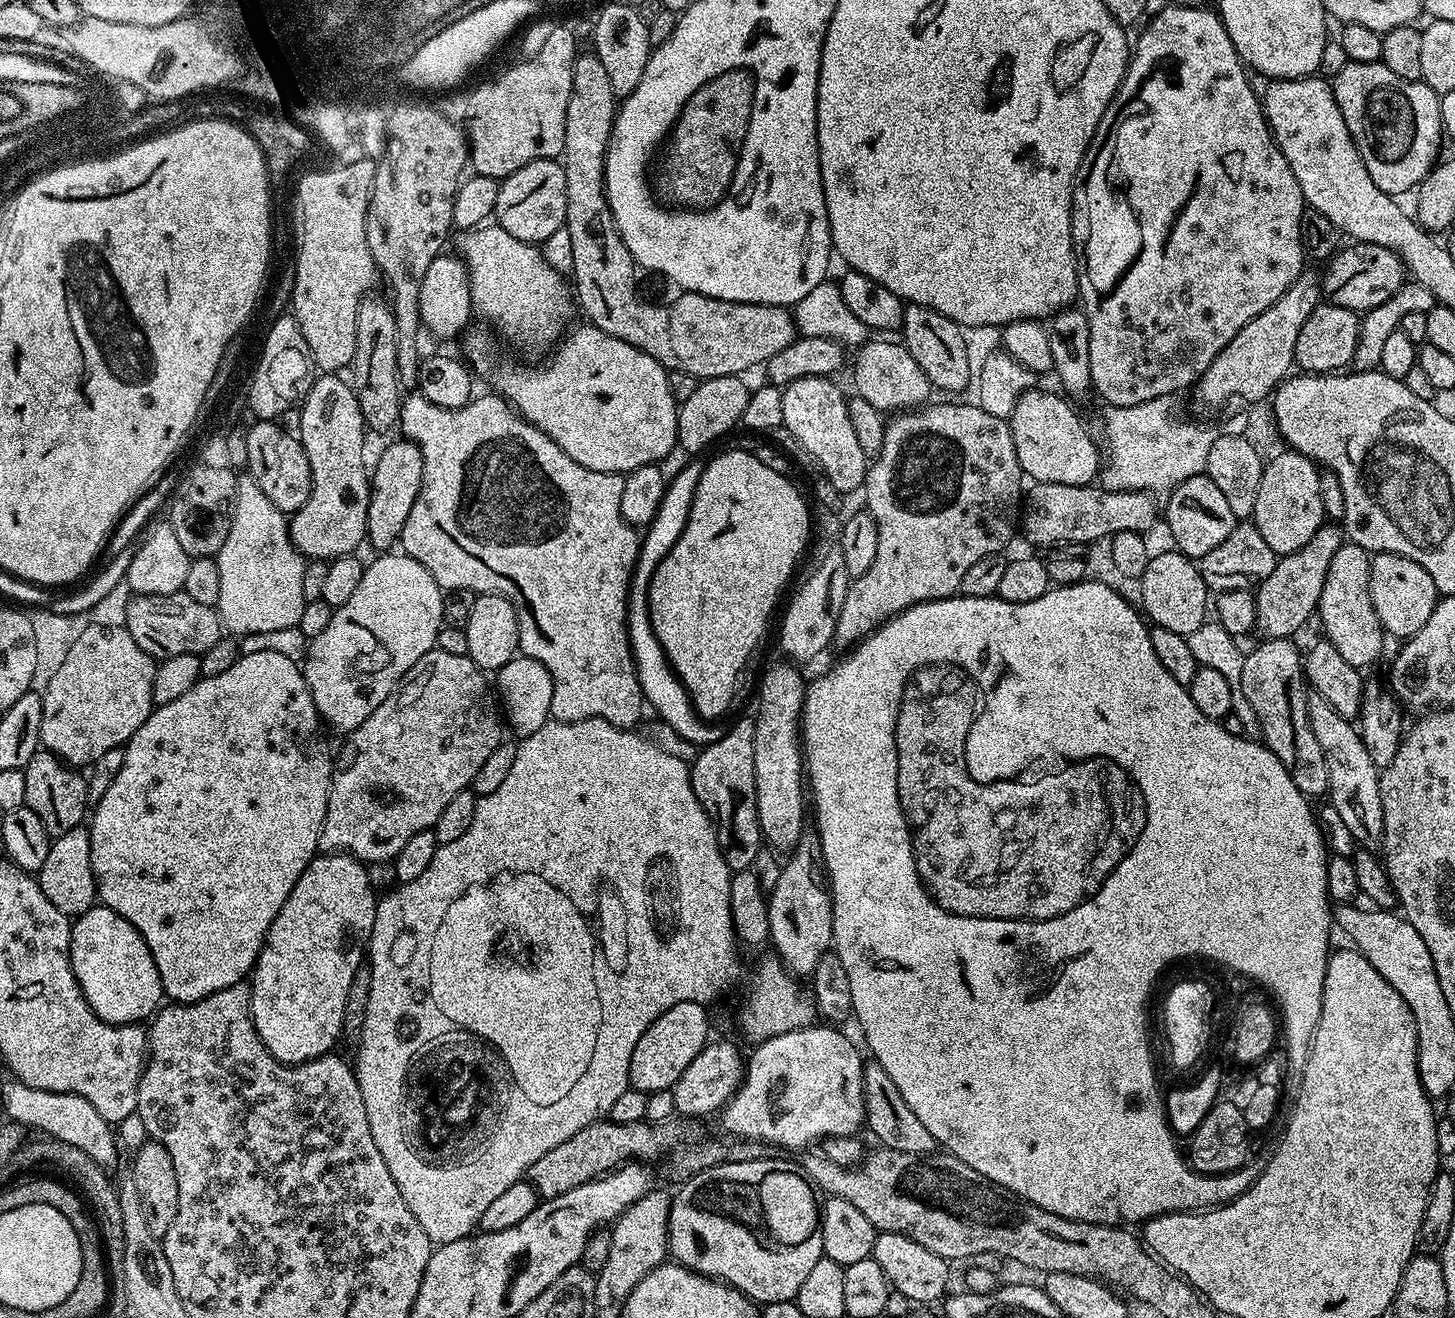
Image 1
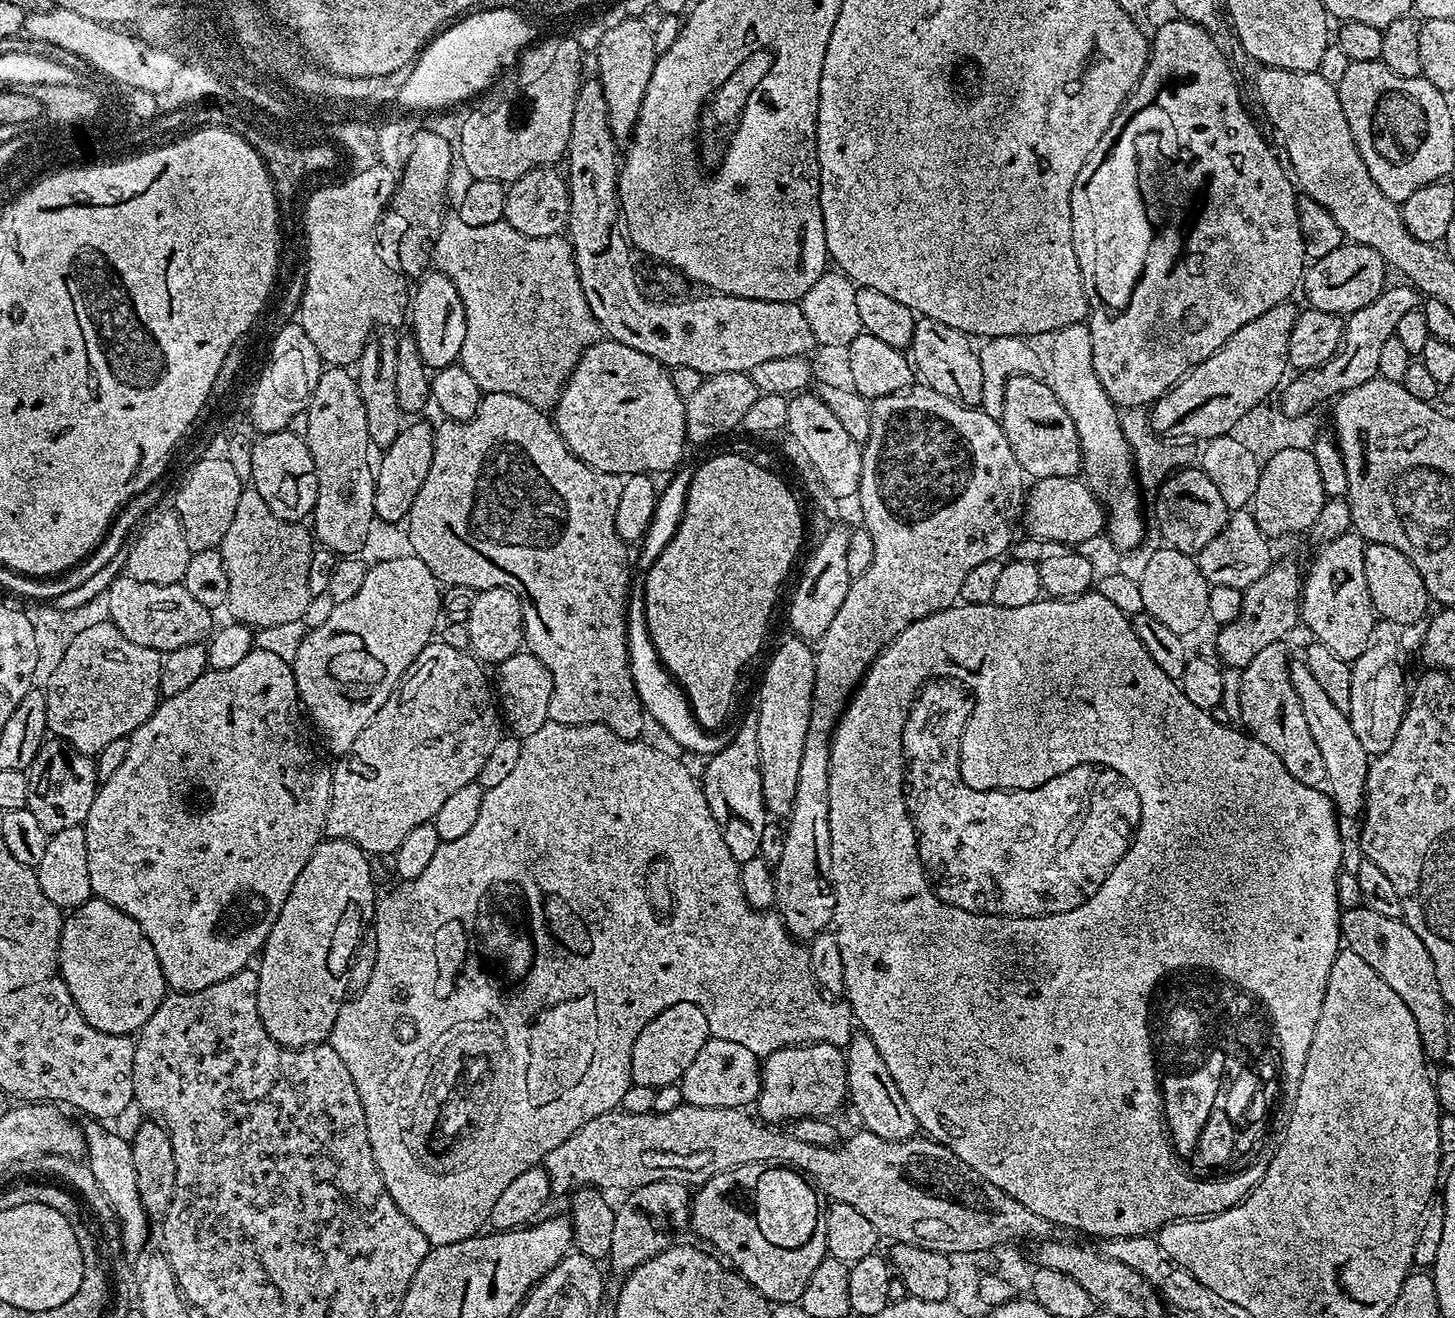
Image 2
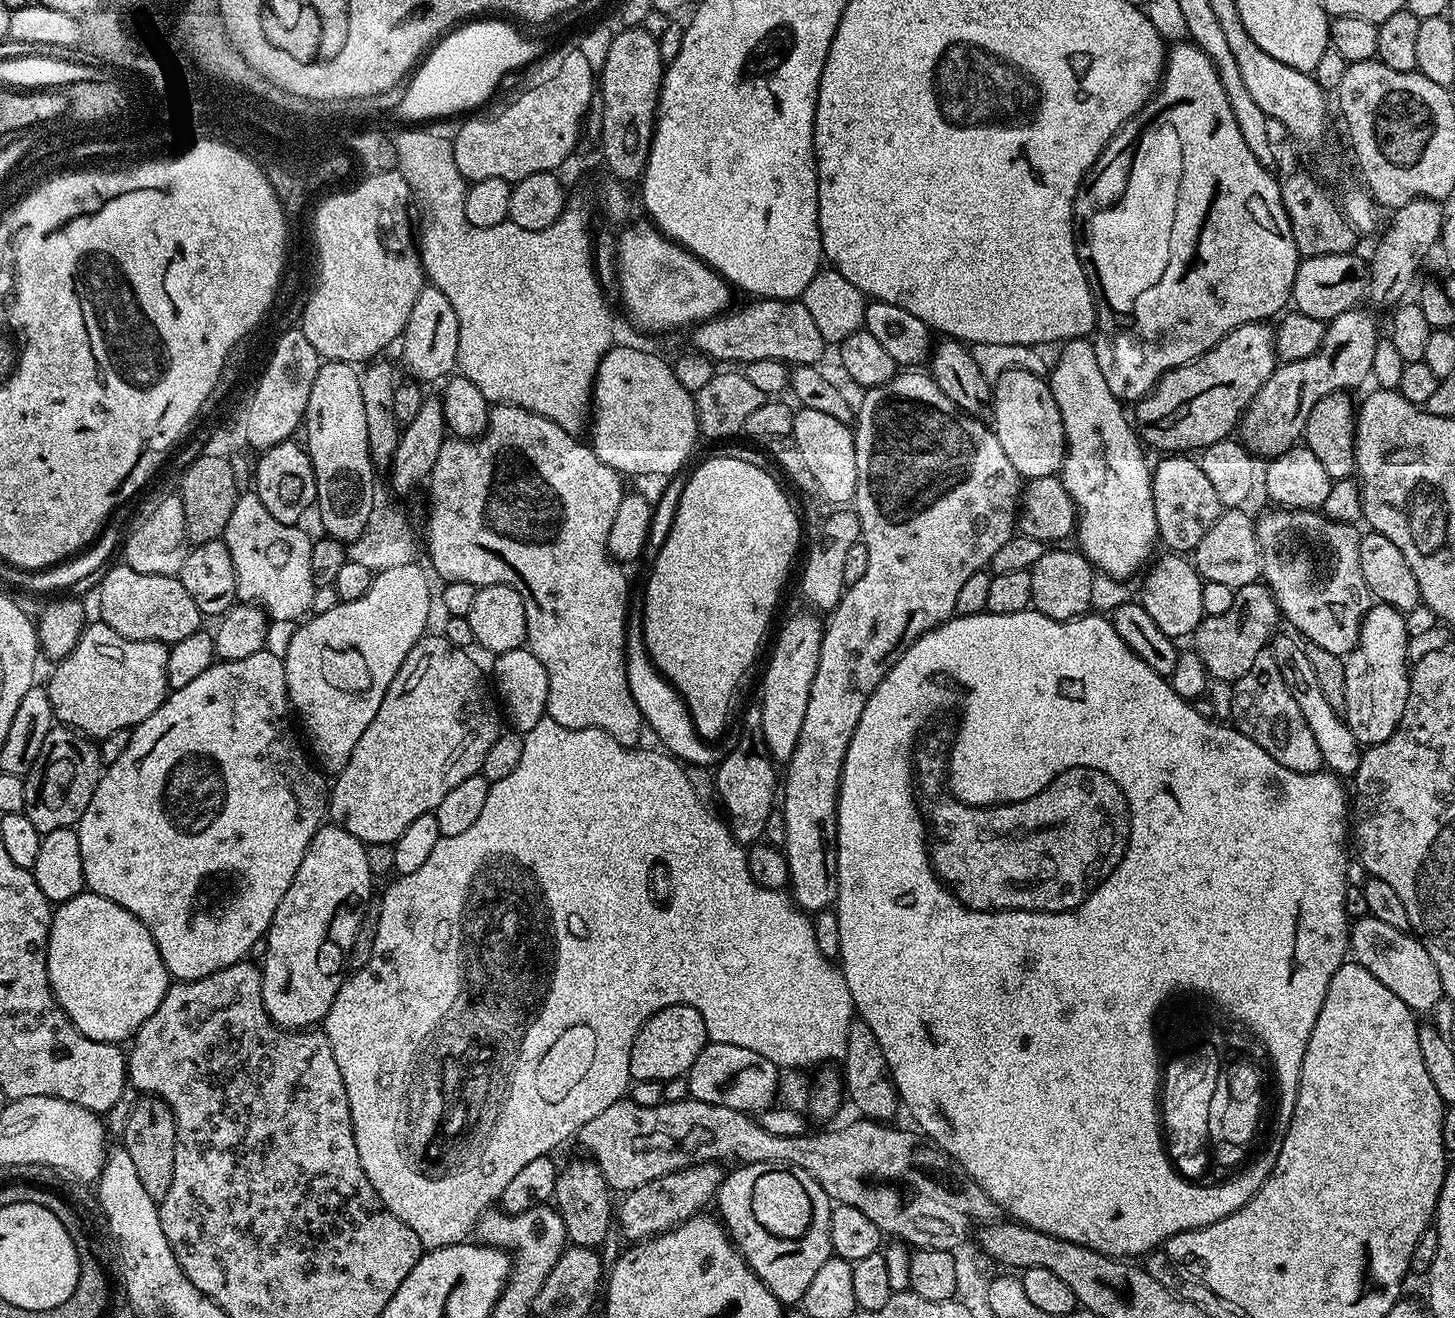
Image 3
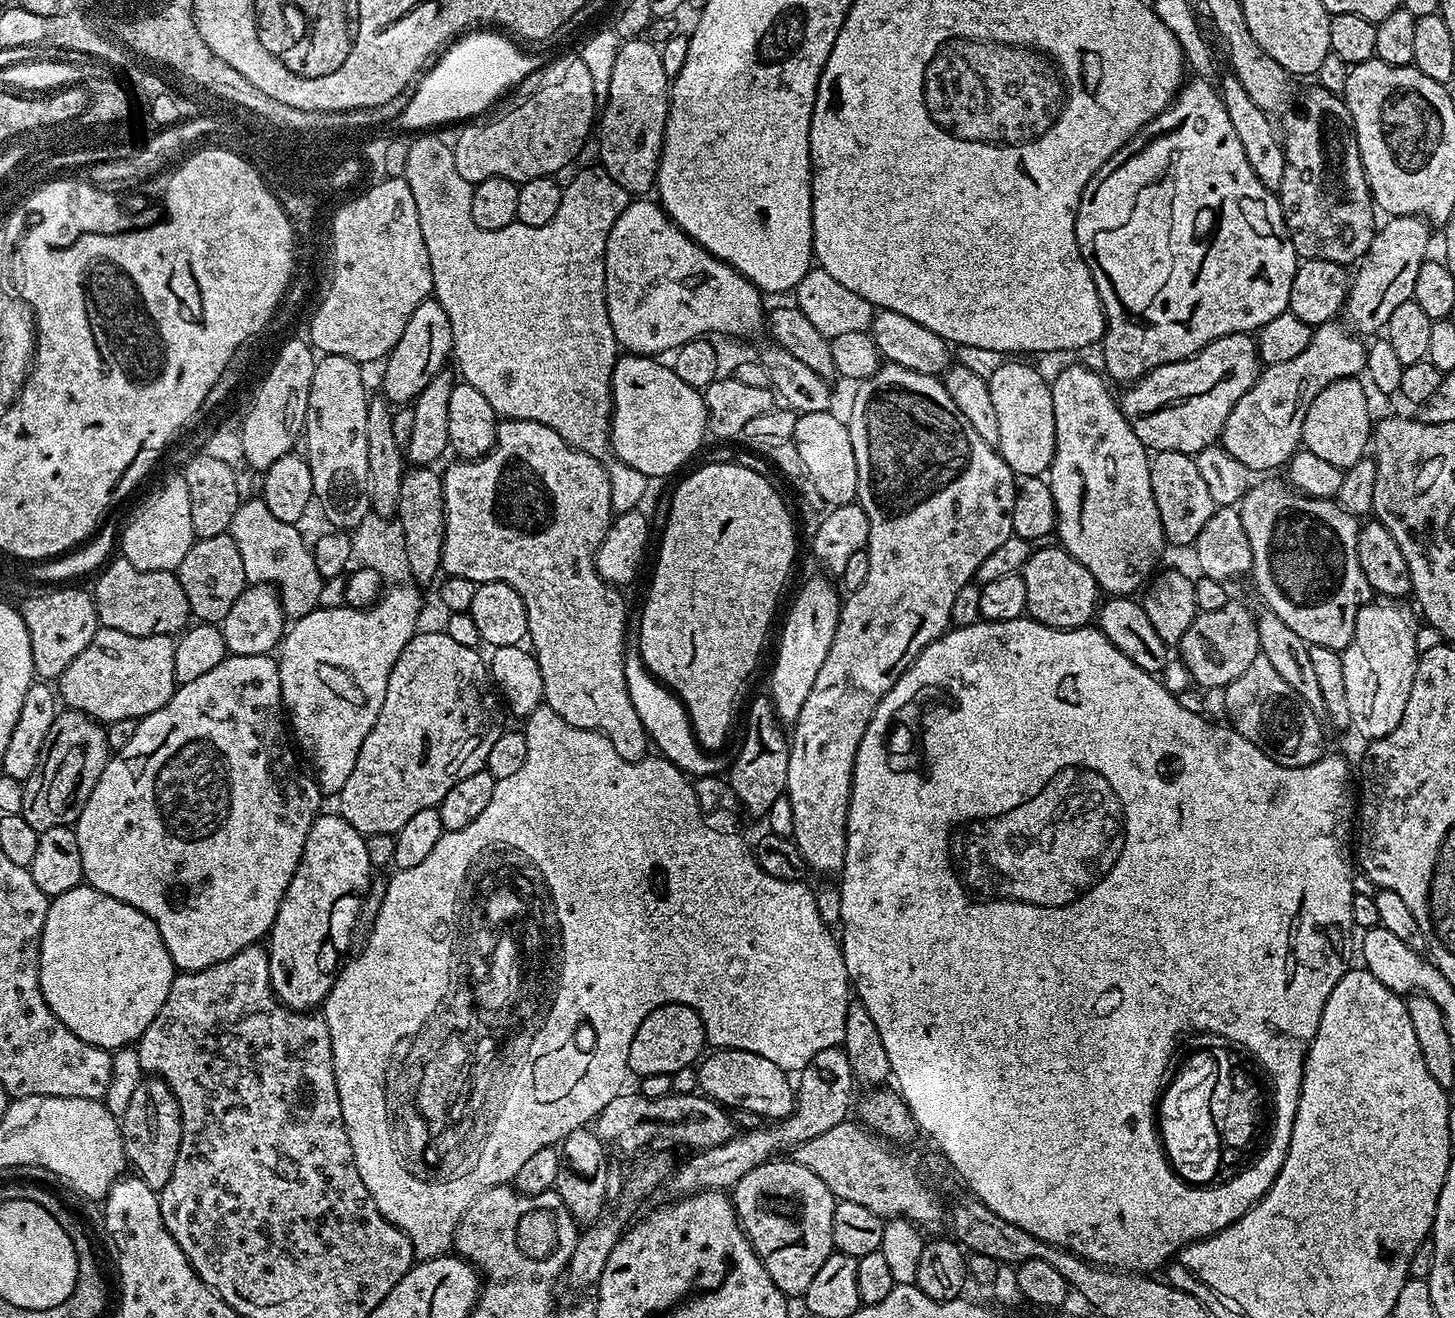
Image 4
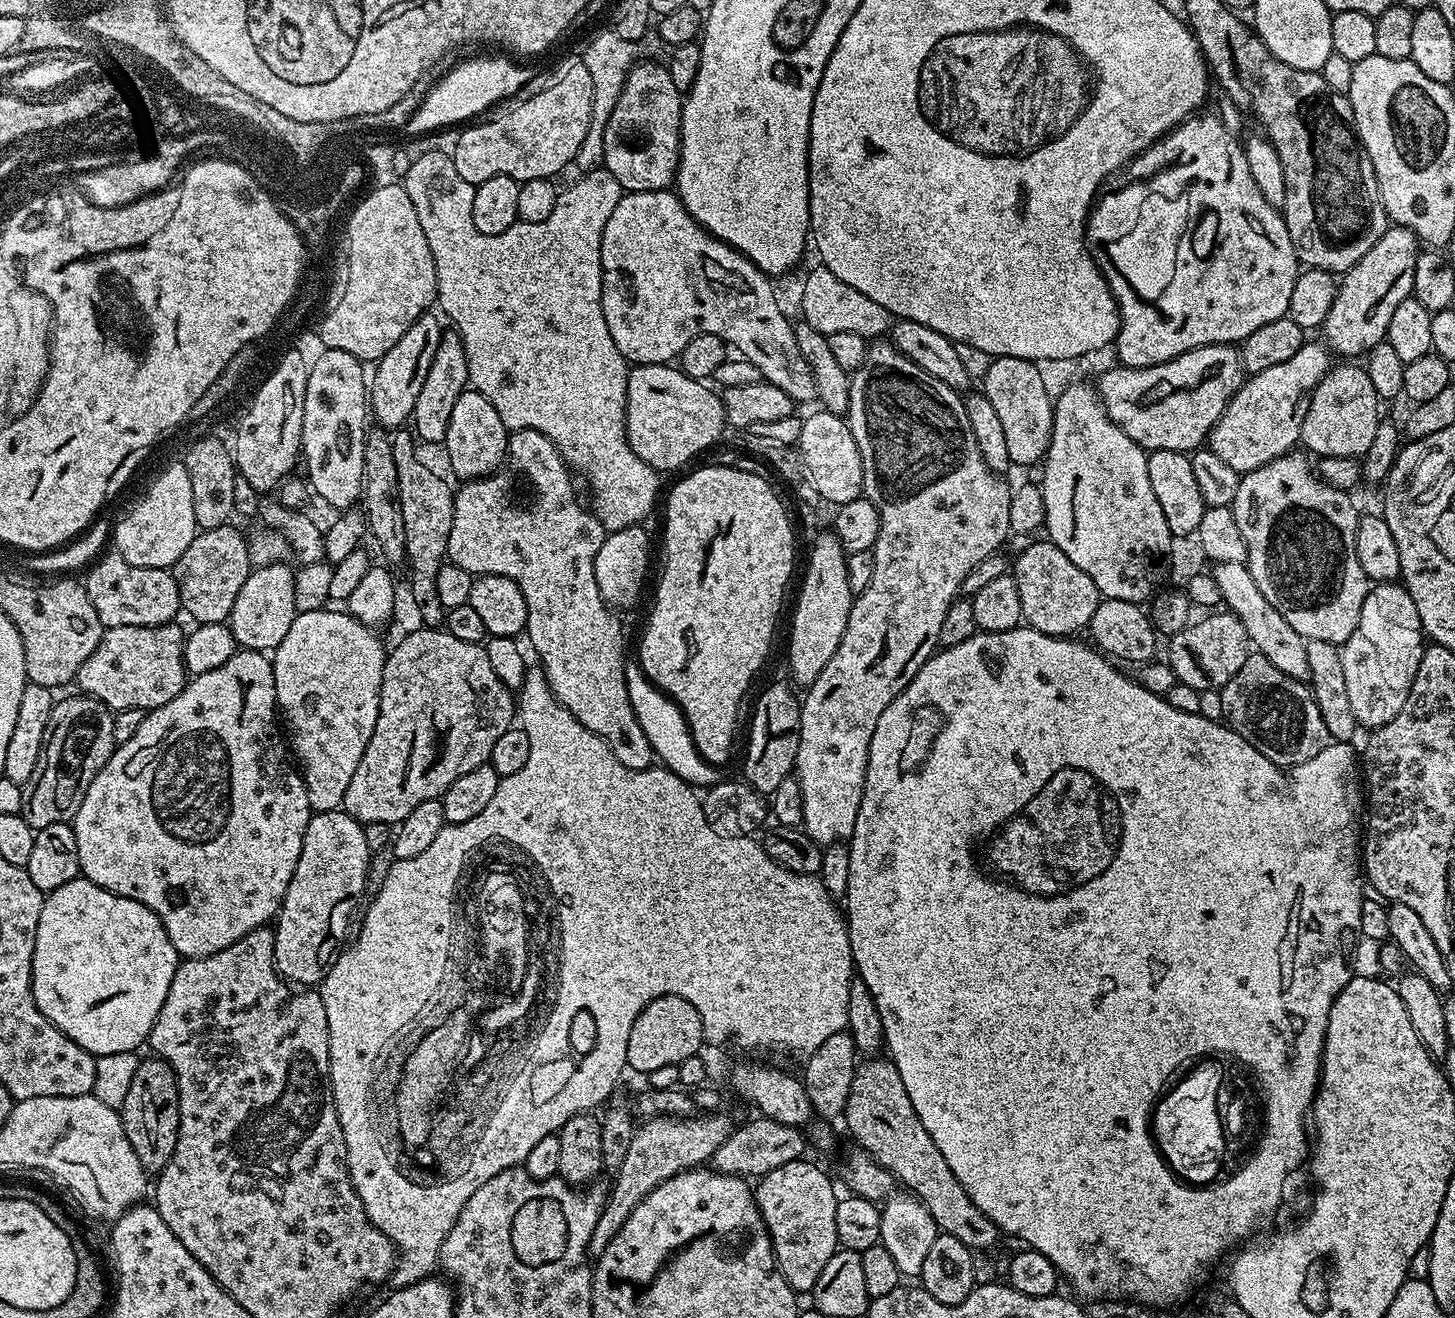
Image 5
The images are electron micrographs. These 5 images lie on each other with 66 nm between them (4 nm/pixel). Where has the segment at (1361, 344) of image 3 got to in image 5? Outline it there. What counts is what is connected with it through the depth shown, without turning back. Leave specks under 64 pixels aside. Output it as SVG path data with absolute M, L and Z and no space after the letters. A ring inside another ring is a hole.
M1306 342L1294 358L1286 358L1286 362L1270 366L1270 370L1251 373L1234 398L1230 398L1206 441L1207 447L1218 454L1226 466L1241 474L1253 472L1300 444L1300 431L1310 398L1320 379L1334 364L1333 353L1320 344Z

